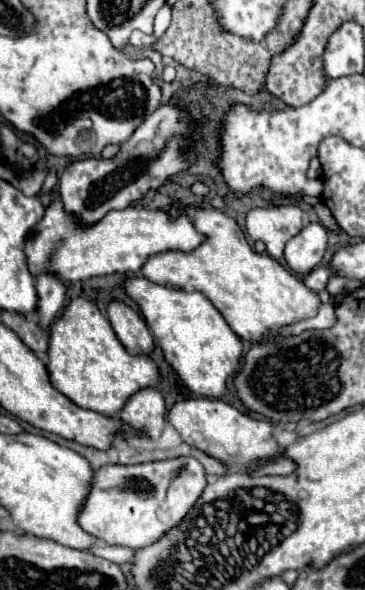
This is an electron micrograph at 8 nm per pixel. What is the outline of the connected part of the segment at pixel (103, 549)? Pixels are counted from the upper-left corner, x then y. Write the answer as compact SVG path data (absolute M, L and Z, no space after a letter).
M95 544L89 552L93 552L95 556L101 556L105 560L117 562L117 564L129 564L135 556L133 548L127 546L109 546L109 544Z

